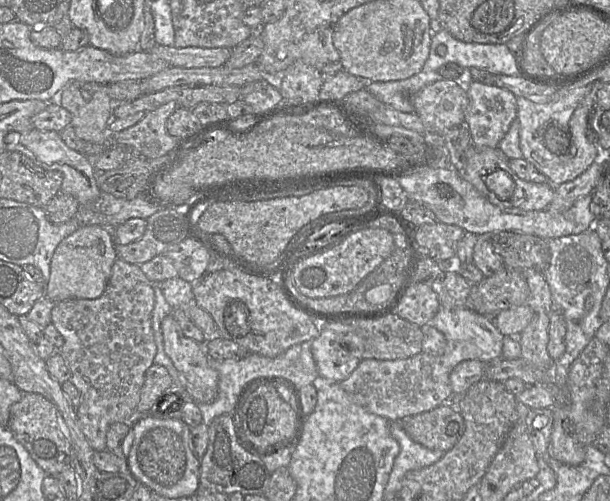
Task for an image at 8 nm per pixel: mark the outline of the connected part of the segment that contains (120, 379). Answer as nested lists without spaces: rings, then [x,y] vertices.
[[[117,258],[113,264],[110,279],[107,283],[105,291],[97,299],[69,299],[56,302],[51,311],[51,323],[55,326],[58,332],[64,338],[64,345],[60,348],[60,353],[64,358],[67,366],[71,371],[71,382],[76,386],[81,394],[81,403],[76,409],[77,417],[81,430],[83,431],[87,441],[94,451],[104,451],[107,449],[106,434],[109,427],[114,423],[129,423],[132,425],[135,422],[135,410],[140,401],[141,389],[144,385],[145,374],[148,368],[154,363],[156,355],[156,344],[154,341],[152,330],[152,312],[155,306],[155,294],[153,284],[147,279],[142,272],[140,265],[129,264]]]

